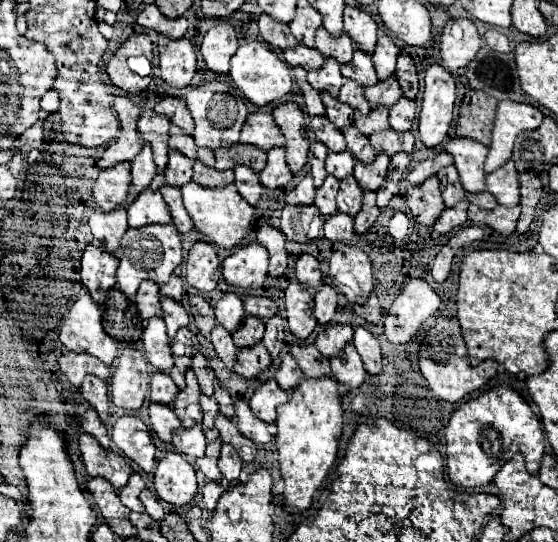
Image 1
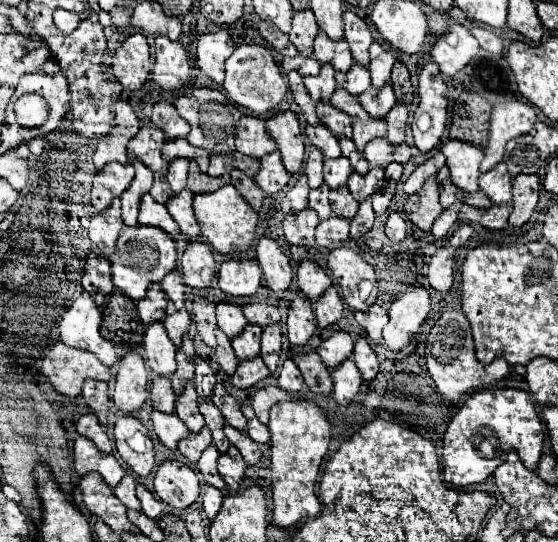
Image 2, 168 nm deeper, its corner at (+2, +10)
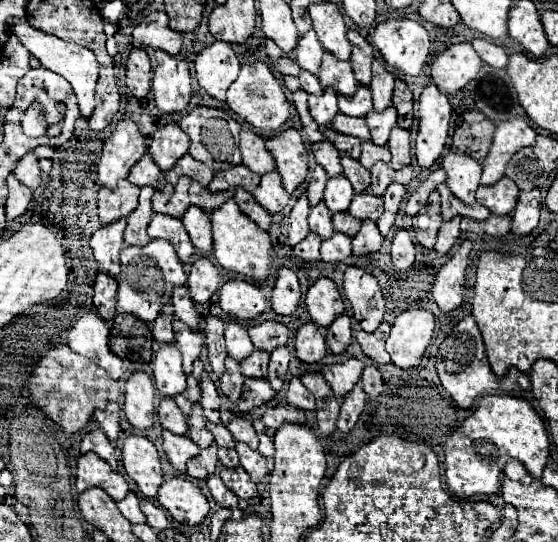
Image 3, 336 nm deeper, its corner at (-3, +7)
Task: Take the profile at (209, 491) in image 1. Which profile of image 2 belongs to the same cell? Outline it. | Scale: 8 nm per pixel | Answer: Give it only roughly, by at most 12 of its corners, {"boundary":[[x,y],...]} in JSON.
{"boundary":[[204,486],[202,508],[208,520],[222,506],[220,490]]}

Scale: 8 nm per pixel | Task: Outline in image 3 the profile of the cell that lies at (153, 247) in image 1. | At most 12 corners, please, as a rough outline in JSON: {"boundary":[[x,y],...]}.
{"boundary":[[173,245],[121,249],[117,311],[151,323],[187,277]]}

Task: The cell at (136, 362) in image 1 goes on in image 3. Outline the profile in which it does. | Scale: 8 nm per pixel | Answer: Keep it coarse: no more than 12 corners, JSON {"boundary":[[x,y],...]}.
{"boundary":[[133,371],[125,385],[127,421],[145,429],[155,421],[155,383]]}

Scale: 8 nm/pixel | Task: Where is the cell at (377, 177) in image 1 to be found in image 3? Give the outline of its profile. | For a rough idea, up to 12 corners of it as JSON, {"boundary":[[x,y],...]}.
{"boundary":[[355,193],[349,211],[357,219],[377,219],[383,199]]}

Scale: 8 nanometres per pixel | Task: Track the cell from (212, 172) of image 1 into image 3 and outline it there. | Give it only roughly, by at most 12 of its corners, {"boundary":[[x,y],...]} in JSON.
{"boundary":[[191,181],[189,197],[193,205],[211,213],[227,199],[233,189],[213,193]]}

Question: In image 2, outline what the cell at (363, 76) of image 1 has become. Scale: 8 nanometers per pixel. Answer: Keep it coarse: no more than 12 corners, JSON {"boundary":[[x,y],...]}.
{"boundary":[[354,62],[336,72],[336,86],[358,96],[370,88],[370,72]]}

